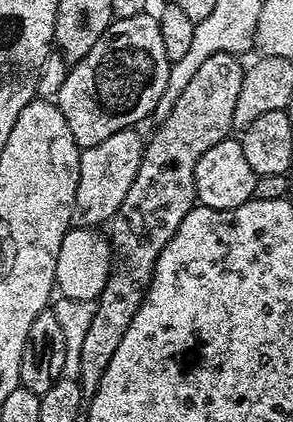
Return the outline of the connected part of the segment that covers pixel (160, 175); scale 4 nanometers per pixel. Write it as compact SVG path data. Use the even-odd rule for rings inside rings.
M227 52L213 54L213 58L208 58L197 74L193 74L181 98L173 102L169 118L154 129L155 137L146 141L137 178L133 178L133 186L129 186L125 202L121 202L109 221L111 273L95 300L93 323L89 325L85 343L81 346L78 382L83 387L84 397L90 398L97 390L101 374L105 374L105 366L109 366L109 358L113 358L117 342L121 342L121 334L129 330L129 322L133 314L137 314L151 284L161 250L165 250L185 214L196 207L195 171L201 154L232 135L233 110L237 106L237 94L241 91L243 69L240 57Z

